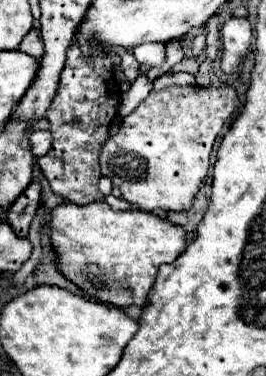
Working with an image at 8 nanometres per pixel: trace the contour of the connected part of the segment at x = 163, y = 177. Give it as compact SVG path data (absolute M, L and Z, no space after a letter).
M165 87L161 91L151 91L139 107L119 119L119 131L111 135L101 145L101 175L109 177L115 187L121 189L121 195L131 205L145 211L185 211L191 207L195 193L203 185L203 179L209 169L211 147L237 109L237 93L233 87Z

